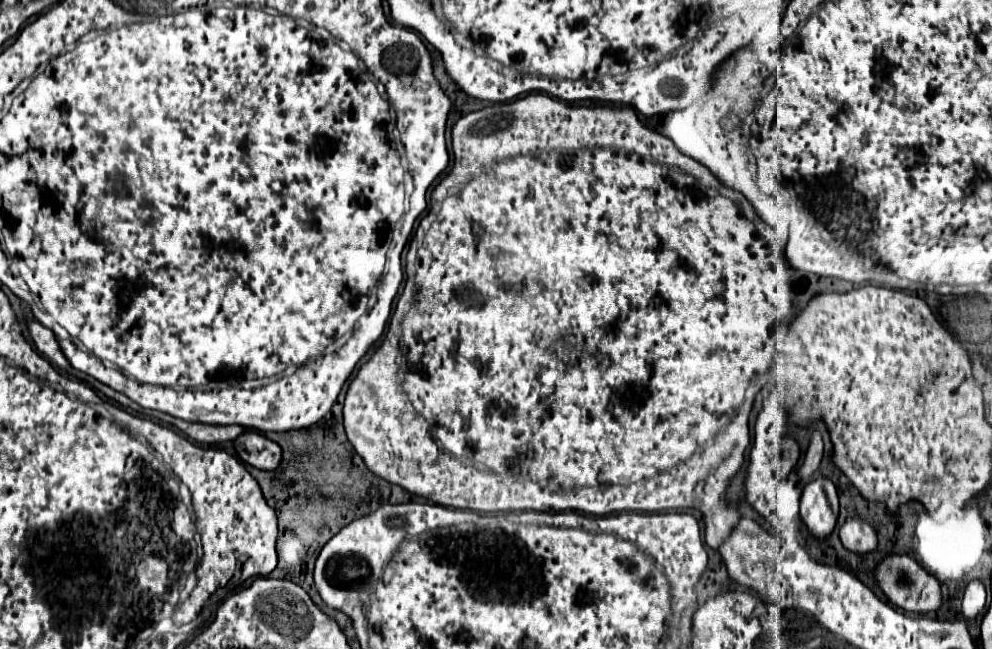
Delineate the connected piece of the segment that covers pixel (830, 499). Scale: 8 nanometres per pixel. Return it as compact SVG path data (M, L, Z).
M818 477L804 487L800 517L814 537L824 539L832 533L838 517L838 493L832 481Z

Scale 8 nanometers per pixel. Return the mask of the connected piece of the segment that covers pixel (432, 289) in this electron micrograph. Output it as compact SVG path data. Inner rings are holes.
M534 93L534 95L526 95L522 99L516 99L512 103L496 103L496 105L484 107L480 111L474 111L474 113L458 119L456 125L452 127L452 150L454 157L456 157L456 165L452 167L446 178L434 189L431 195L432 202L444 202L442 209L437 214L436 221L432 223L430 228L426 229L426 235L417 235L415 232L410 241L409 251L417 252L417 262L414 261L416 273L412 277L412 283L415 283L412 307L408 309L408 315L402 317L402 313L396 313L392 317L392 325L390 325L386 339L374 351L374 355L358 369L354 381L348 387L346 401L344 401L344 427L346 427L348 441L354 445L356 453L364 459L364 463L368 465L370 471L374 471L376 475L380 475L382 479L386 479L390 483L400 485L402 489L406 489L414 495L426 497L426 499L430 499L438 505L444 505L444 507L470 509L470 511L480 511L480 513L498 513L498 511L560 513L560 511L572 509L572 511L580 511L580 513L588 513L588 515L610 515L610 513L620 513L620 511L652 513L652 511L668 511L668 509L698 509L704 515L704 523L706 523L706 543L712 549L718 549L720 539L724 539L724 533L732 531L732 527L740 521L738 509L730 504L728 499L725 499L725 495L728 491L728 485L730 485L730 479L744 465L744 451L750 443L748 421L744 421L744 419L750 415L752 401L750 399L744 401L744 393L746 393L748 385L752 383L752 379L756 379L756 287L764 287L764 275L768 275L768 271L776 271L776 267L780 267L780 271L784 271L784 263L788 263L788 261L776 259L776 255L772 255L772 247L766 243L764 237L760 237L754 223L750 223L740 213L740 209L734 201L730 201L728 197L722 197L718 191L714 191L710 187L700 185L698 183L700 179L698 177L694 179L694 175L692 175L690 157L680 153L668 137L644 127L632 109L574 107L574 105L564 103L564 101L552 99L550 95ZM396 361L399 365L403 362L408 365L406 370L401 369L400 371L400 374L404 374L402 381L398 381ZM740 409L746 409L746 411L742 411L746 415L744 415L744 419L736 421Z

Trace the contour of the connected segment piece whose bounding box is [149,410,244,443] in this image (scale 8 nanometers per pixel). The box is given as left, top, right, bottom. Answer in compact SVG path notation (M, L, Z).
M149 410L150 419L156 419L160 423L168 423L174 425L176 429L180 429L182 433L186 433L188 437L192 437L198 443L222 443L222 441L232 441L236 439L244 427L240 425L200 425L200 423L188 423L158 411Z

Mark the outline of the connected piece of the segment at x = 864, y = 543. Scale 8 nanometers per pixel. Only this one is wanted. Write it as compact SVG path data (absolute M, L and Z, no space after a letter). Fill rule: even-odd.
M850 517L840 527L840 541L848 551L866 553L876 549L876 531L860 517Z

